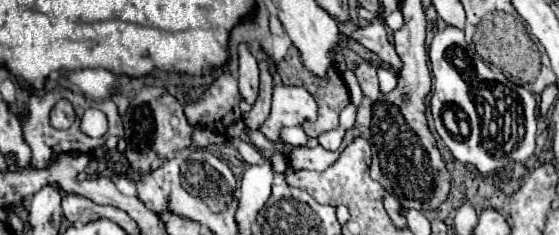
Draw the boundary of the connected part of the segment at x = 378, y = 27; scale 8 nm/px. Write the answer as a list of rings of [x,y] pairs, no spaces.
[[[376,19],[372,21],[368,27],[362,27],[362,29],[356,29],[352,33],[352,37],[356,41],[360,41],[364,47],[368,47],[372,53],[378,55],[378,59],[388,65],[396,75],[402,71],[402,61],[394,49],[394,45],[388,41],[386,37],[386,25],[384,25],[384,19]]]

